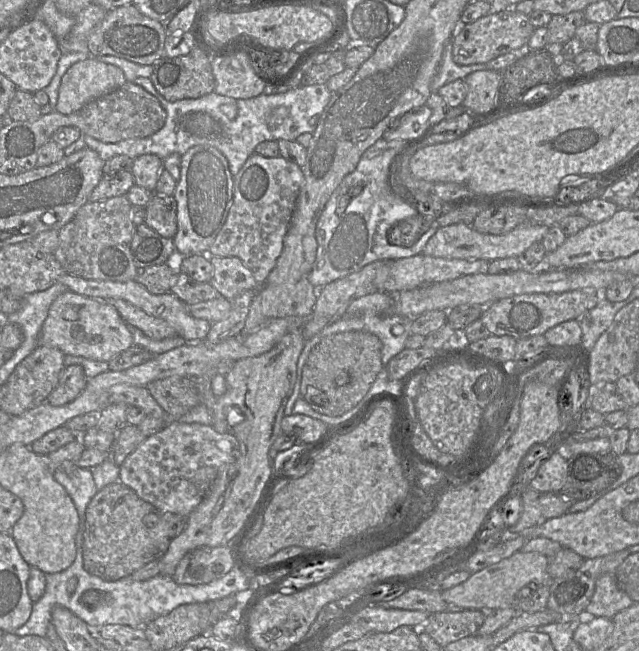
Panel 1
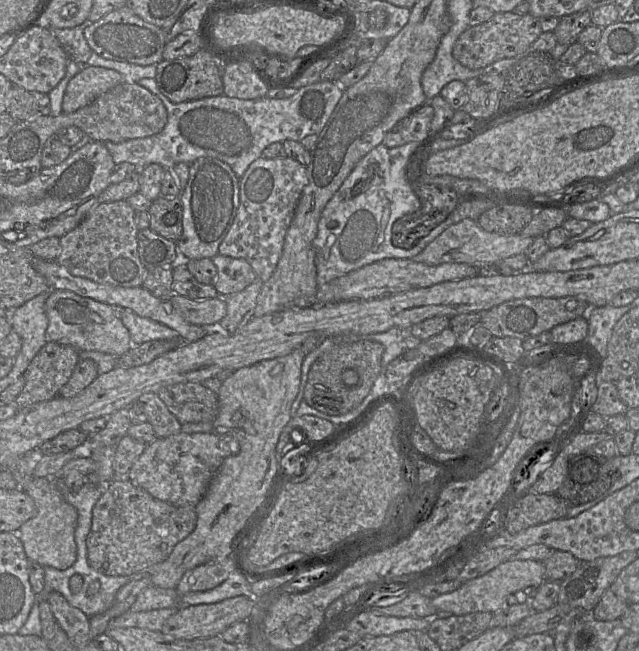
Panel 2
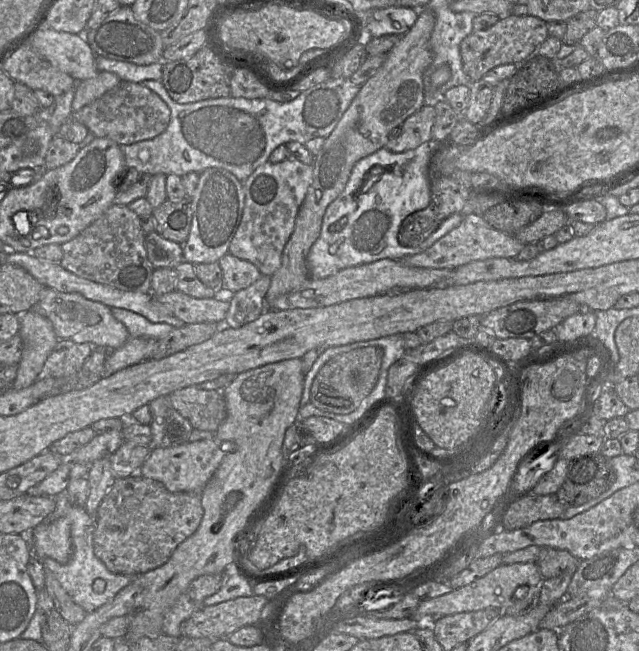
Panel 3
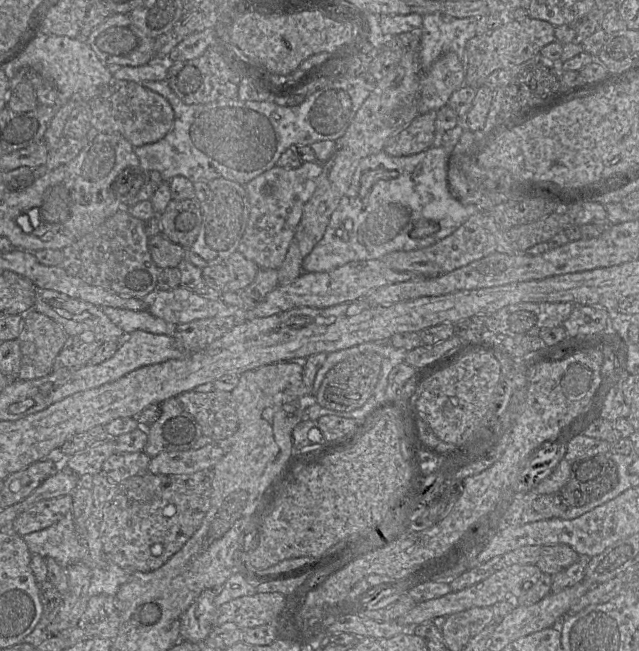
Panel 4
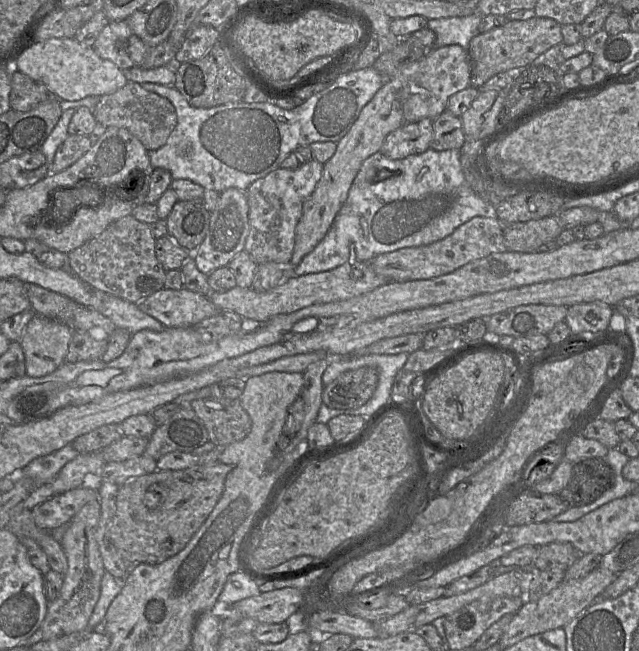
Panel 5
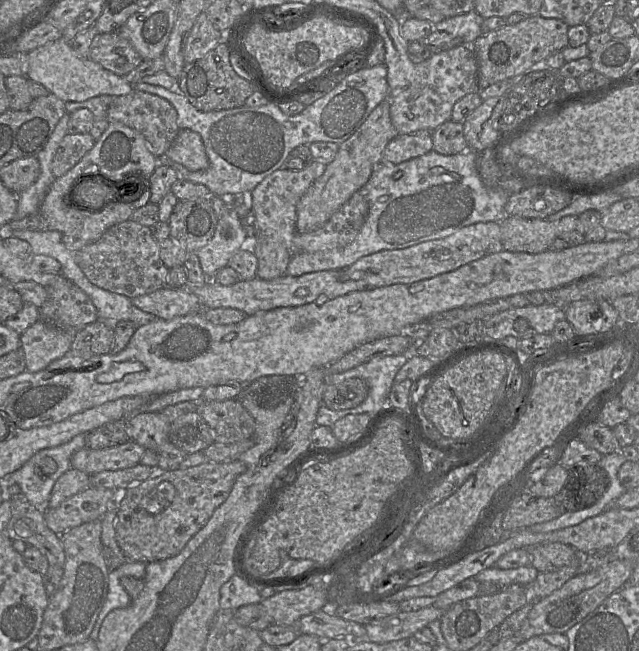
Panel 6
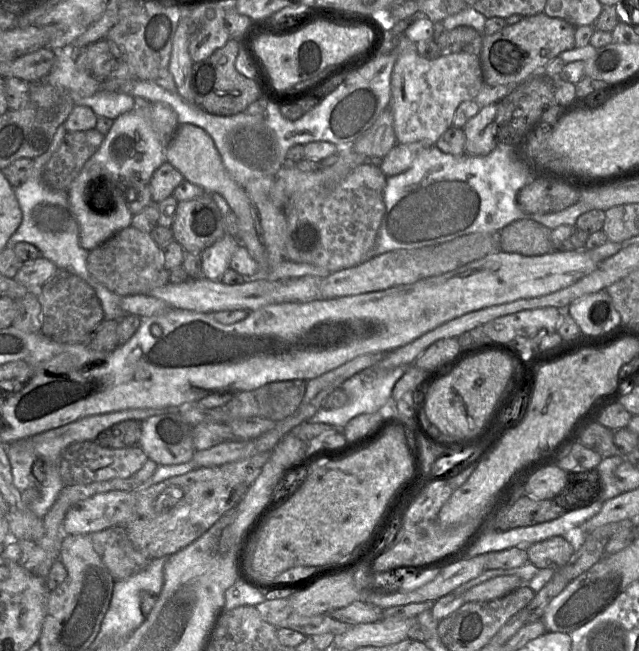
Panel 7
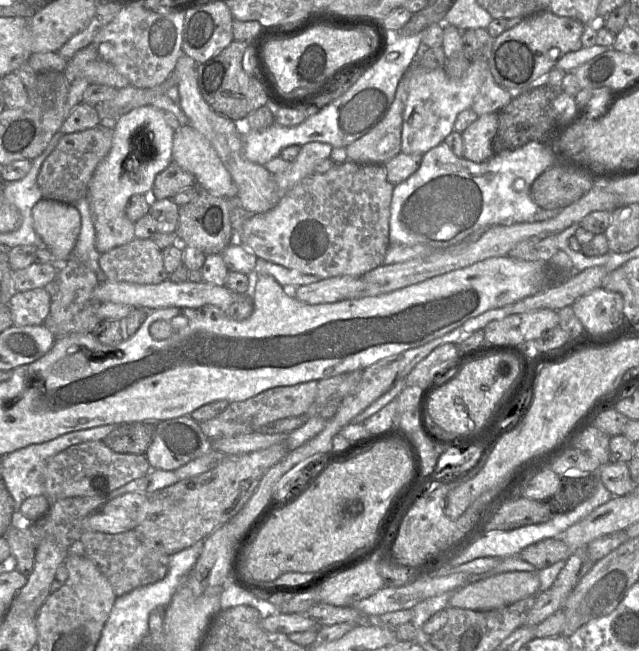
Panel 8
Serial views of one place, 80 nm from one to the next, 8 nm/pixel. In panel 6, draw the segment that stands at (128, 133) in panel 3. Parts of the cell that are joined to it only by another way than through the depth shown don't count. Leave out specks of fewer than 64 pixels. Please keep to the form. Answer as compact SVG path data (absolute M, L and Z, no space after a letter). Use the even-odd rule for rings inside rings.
M133 89L127 95L113 96L107 112L109 122L121 122L139 132L146 140L150 151L161 157L178 136L177 111L172 104L157 95Z

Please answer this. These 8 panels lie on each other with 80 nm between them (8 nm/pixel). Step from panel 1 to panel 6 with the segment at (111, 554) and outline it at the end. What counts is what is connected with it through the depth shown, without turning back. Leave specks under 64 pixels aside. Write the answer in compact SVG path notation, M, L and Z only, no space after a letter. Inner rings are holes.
M240 460L222 463L207 461L197 466L165 471L119 493L115 532L118 546L126 560L147 564L179 554L187 542L207 523L215 509L227 499L236 478L246 469L246 464Z

